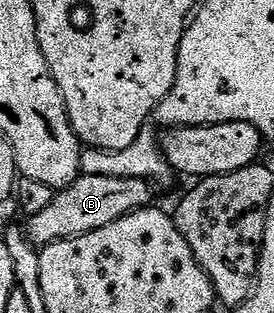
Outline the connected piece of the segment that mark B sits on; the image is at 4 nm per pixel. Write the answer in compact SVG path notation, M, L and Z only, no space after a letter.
M79 176L68 189L54 192L51 203L44 211L39 211L39 215L28 218L29 240L38 247L44 247L56 241L99 231L99 227L107 227L107 223L115 223L115 219L123 219L128 213L150 208L154 204L153 189L154 186L150 182L134 177Z

